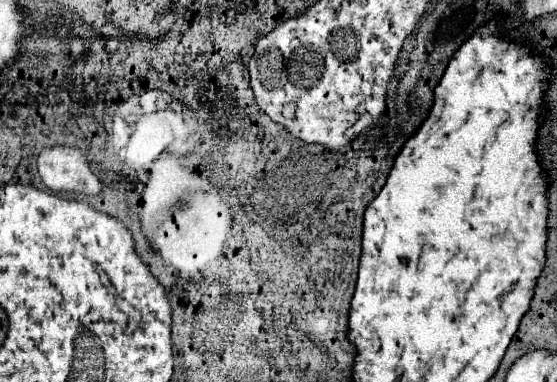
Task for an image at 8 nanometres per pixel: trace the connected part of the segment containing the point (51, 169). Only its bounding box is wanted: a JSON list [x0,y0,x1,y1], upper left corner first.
[38,147,102,197]

